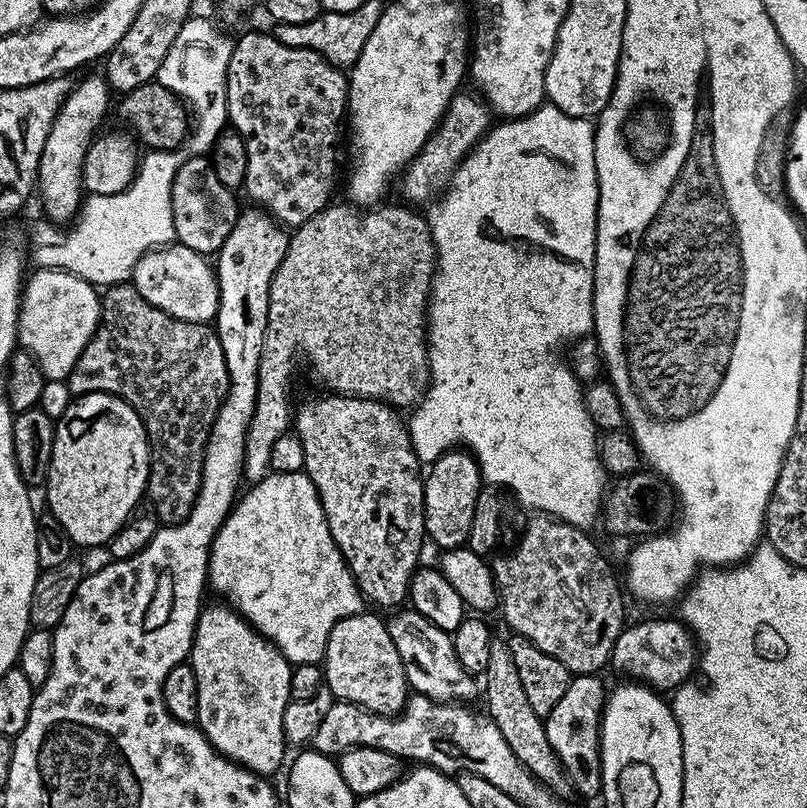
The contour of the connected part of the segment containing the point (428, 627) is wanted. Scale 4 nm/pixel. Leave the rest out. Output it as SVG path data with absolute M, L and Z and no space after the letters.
M400 610L390 620L390 639L396 644L401 658L406 661L406 679L413 693L428 696L441 702L468 702L478 692L478 680L466 671L454 654L452 637L438 626L434 626L415 610Z

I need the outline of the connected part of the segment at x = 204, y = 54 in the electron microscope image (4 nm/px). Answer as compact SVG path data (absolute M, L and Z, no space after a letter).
M189 18L184 21L166 62L158 70L156 80L180 97L194 113L190 124L190 135L186 141L187 151L192 154L208 154L220 133L228 124L228 99L226 98L226 78L230 66L233 41L227 40L208 20Z

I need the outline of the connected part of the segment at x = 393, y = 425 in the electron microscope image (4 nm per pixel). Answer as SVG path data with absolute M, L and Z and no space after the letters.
M323 395L317 400L306 401L301 408L299 405L294 412L294 432L300 437L304 451L302 471L316 487L330 534L342 558L348 563L365 601L372 603L373 600L377 609L399 609L403 605L400 603L408 600L408 586L421 563L420 551L426 545L424 476L420 459L412 449L408 425L405 417L400 417L395 412L397 409L383 400L368 400L365 396Z

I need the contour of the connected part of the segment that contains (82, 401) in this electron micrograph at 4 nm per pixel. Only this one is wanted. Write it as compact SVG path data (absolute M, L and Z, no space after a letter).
M91 392L85 396L77 396L72 401L72 405L62 414L59 420L55 421L56 433L54 434L54 446L50 454L50 474L46 485L48 492L47 511L60 523L60 528L72 540L73 545L84 548L96 548L107 545L108 541L118 534L118 530L128 521L130 514L135 510L137 504L145 499L146 489L148 486L148 463L152 460L152 454L148 447L148 435L144 429L144 423L138 418L138 414L124 400L118 399L117 396L111 396L105 392Z

